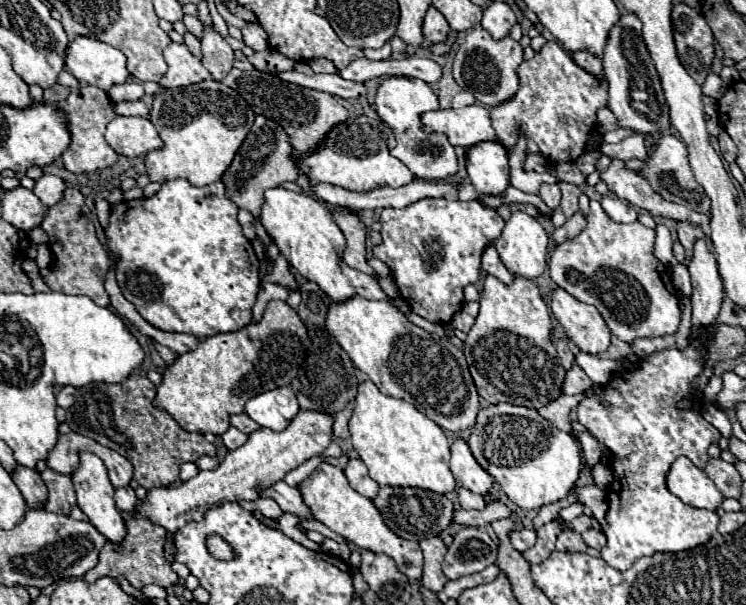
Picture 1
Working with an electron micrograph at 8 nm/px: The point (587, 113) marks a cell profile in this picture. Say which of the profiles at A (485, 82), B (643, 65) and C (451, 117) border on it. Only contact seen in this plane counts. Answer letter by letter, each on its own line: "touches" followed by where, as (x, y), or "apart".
A: touches (516, 91)
B: touches (606, 91)
C: touches (492, 124)

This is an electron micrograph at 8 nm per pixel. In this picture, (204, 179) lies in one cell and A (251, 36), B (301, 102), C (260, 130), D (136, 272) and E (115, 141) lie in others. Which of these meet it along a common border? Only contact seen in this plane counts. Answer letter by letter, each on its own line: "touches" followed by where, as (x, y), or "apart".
A: apart
B: touches (240, 96)
C: touches (238, 148)
D: touches (190, 183)
E: touches (158, 136)

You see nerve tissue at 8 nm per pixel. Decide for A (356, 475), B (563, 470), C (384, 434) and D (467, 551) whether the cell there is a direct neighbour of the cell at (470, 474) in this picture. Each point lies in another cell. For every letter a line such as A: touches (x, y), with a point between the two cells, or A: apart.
A: apart
B: touches (478, 463)
C: touches (449, 465)
D: apart

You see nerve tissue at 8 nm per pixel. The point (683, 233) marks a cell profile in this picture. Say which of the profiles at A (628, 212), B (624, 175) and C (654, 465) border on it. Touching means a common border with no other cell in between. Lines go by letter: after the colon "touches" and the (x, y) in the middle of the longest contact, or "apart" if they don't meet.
A: apart
B: touches (695, 224)
C: touches (693, 249)

